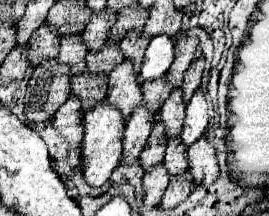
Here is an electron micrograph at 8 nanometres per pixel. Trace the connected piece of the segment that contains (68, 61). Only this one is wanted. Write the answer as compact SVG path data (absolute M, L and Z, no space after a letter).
M66 36L60 42L60 52L58 52L56 60L70 68L70 76L80 76L80 72L86 70L86 64L84 64L86 54L88 52L86 52L80 36L70 36L70 38Z

